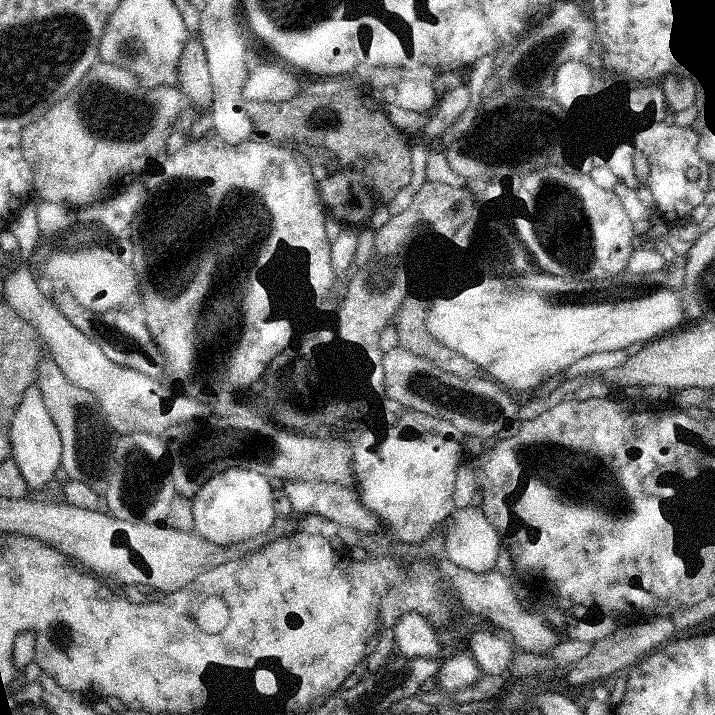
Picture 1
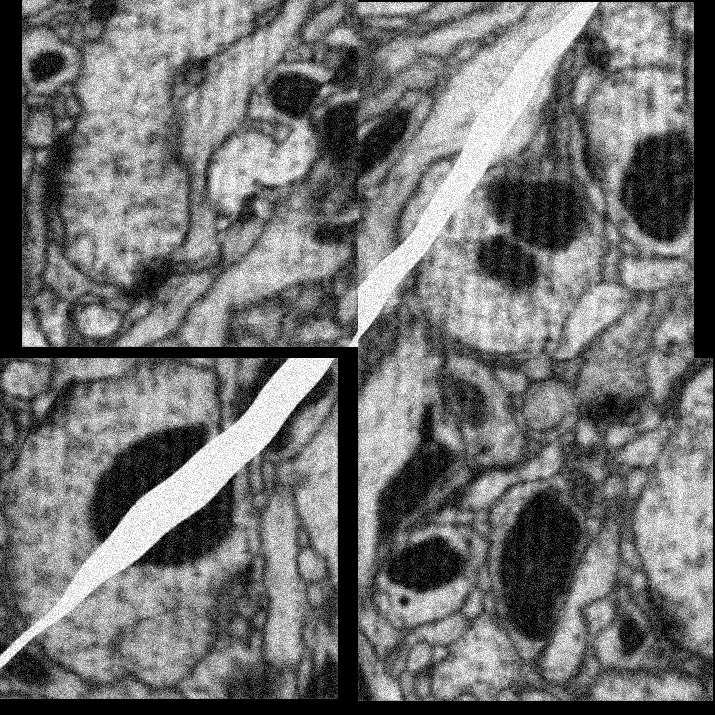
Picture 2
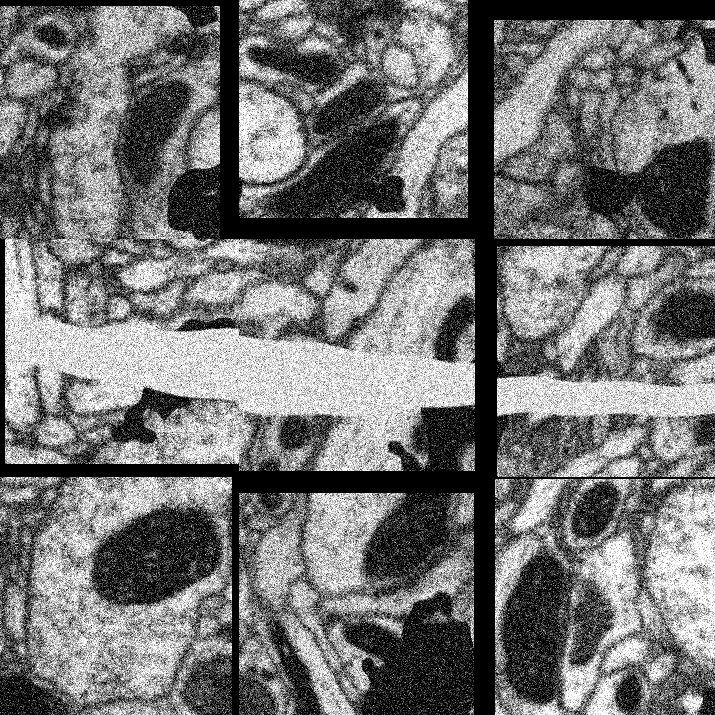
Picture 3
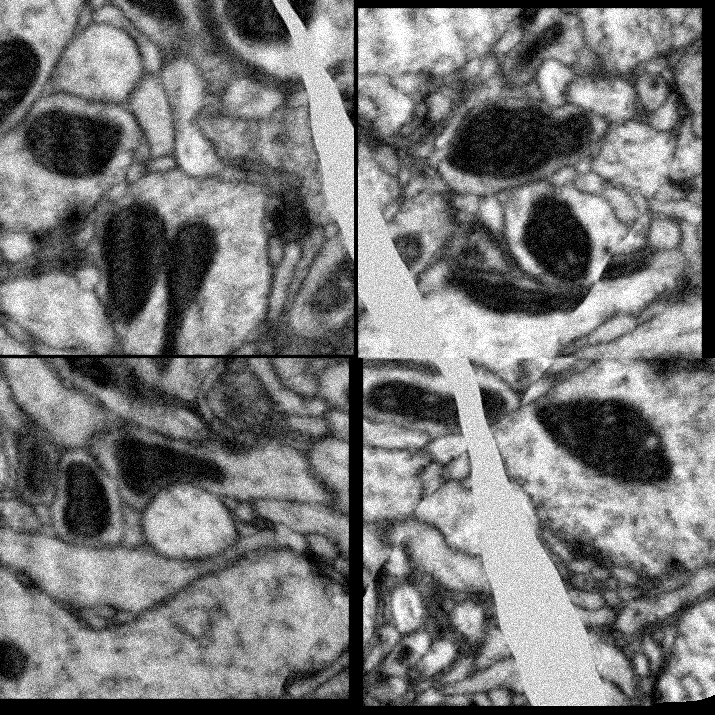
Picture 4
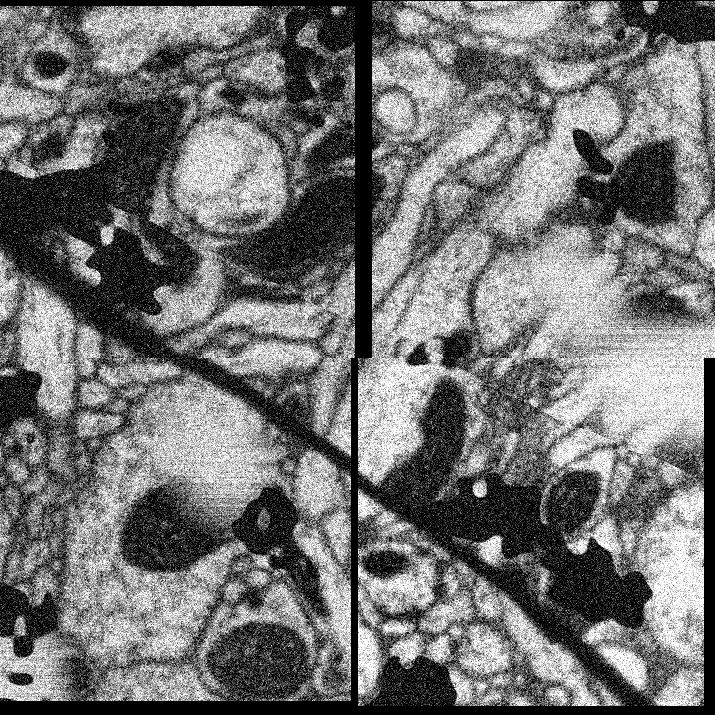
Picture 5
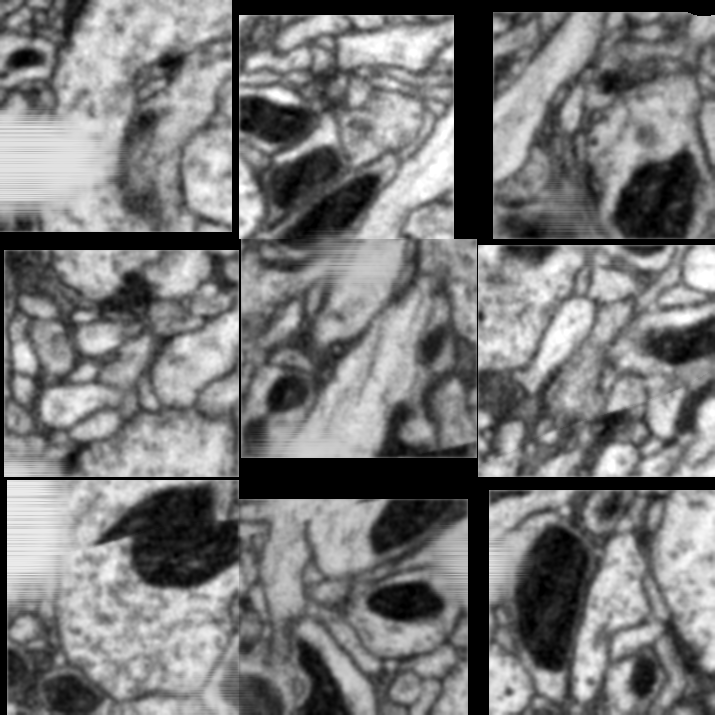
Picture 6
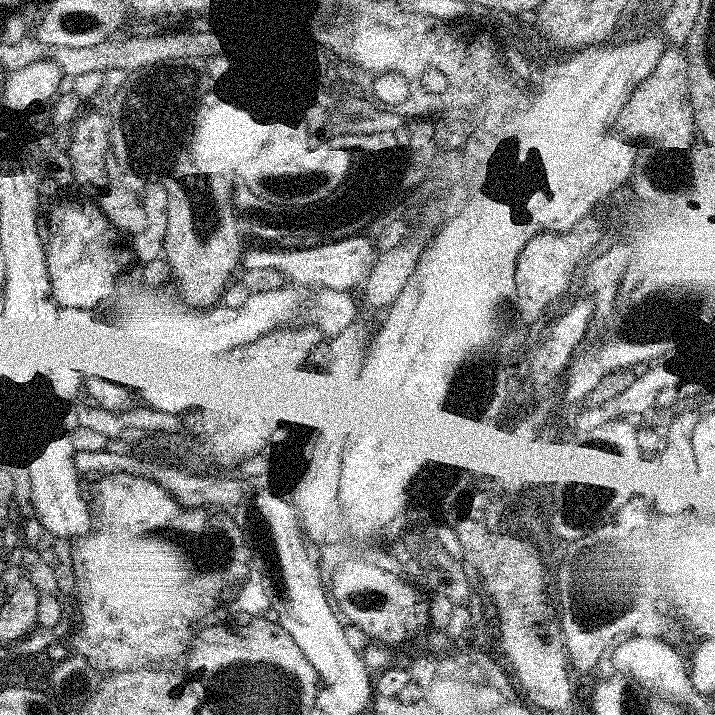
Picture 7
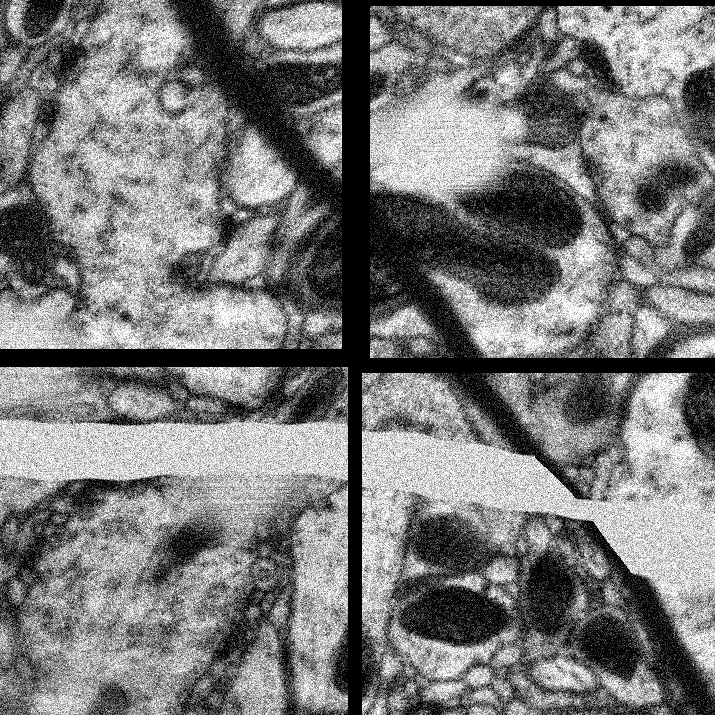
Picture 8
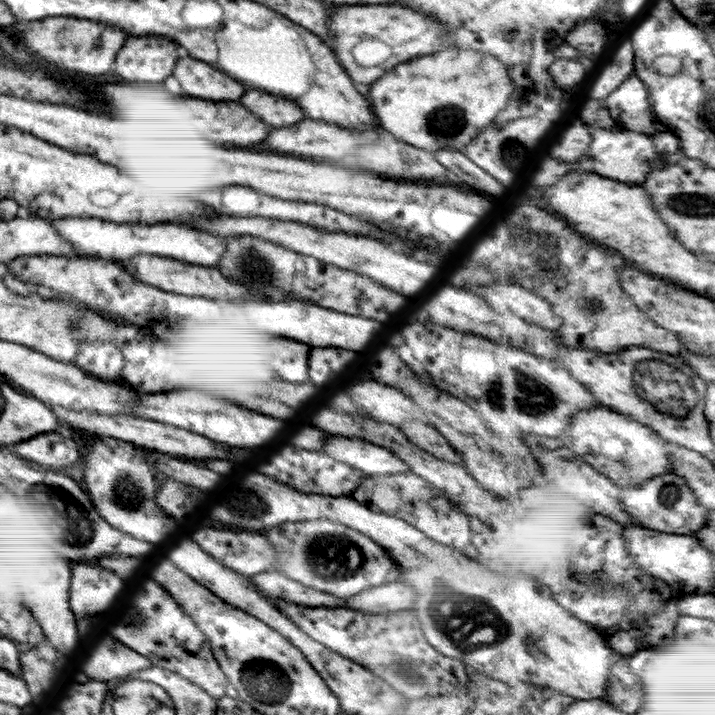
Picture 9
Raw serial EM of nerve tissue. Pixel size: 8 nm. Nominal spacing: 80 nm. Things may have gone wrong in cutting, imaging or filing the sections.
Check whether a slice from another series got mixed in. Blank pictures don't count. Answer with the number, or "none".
9

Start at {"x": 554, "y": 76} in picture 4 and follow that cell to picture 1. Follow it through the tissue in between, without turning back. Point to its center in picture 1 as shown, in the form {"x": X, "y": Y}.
{"x": 574, "y": 80}

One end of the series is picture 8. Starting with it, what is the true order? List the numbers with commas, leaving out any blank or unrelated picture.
8, 1, 4, 2, 6, 3, 5, 7

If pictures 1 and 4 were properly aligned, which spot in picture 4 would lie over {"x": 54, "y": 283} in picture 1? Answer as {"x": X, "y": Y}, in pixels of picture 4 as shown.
{"x": 21, "y": 315}

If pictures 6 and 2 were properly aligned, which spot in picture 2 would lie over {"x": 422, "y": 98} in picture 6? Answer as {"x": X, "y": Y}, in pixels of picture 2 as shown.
{"x": 438, "y": 47}

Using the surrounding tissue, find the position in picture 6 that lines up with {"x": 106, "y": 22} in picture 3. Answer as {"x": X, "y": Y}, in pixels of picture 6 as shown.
{"x": 98, "y": 41}

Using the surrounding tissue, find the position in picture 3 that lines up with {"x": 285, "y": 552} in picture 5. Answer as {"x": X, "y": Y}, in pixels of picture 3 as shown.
{"x": 257, "y": 603}

